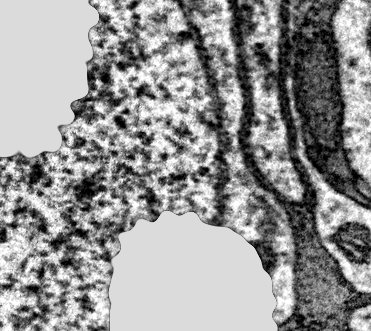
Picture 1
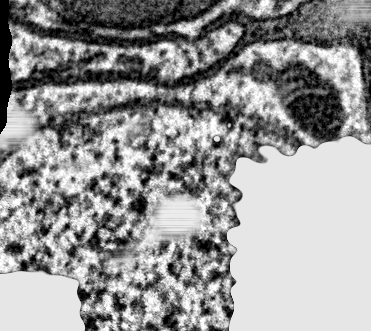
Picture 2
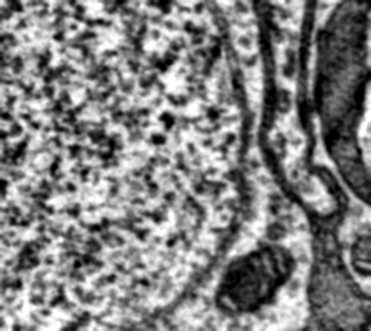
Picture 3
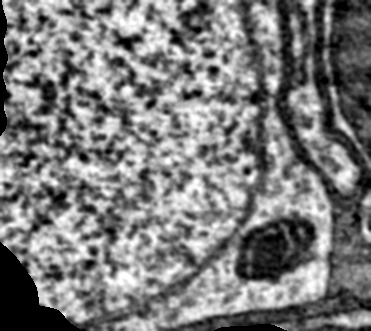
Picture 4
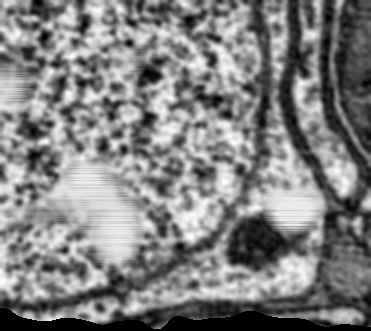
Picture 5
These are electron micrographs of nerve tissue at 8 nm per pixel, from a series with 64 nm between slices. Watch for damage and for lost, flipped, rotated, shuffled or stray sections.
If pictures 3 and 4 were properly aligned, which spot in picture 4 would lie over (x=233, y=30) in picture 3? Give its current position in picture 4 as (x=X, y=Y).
(x=246, y=0)

